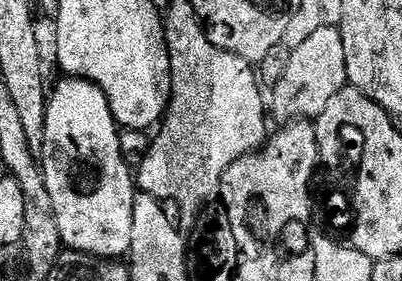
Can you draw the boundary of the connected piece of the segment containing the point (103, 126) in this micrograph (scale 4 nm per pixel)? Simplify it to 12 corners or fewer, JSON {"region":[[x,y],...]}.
{"region":[[50,90],[41,168],[63,244],[130,252],[137,181],[106,95]]}

